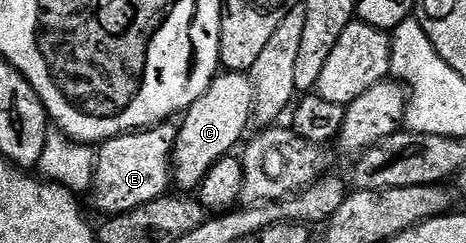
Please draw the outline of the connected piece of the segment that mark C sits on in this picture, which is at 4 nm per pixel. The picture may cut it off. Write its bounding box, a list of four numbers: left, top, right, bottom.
[171,71,253,191]

